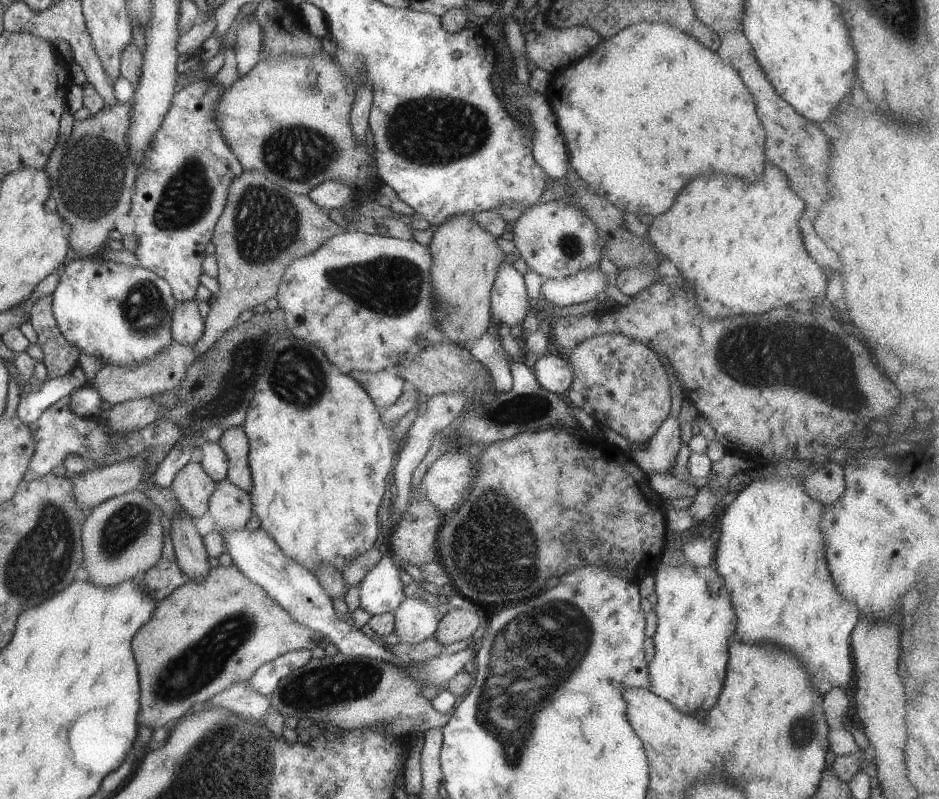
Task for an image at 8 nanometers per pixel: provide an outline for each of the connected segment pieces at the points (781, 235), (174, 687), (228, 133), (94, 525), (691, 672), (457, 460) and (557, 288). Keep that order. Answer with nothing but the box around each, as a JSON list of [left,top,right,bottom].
[[647,168,827,319],[132,566,323,726],[214,49,377,195],[82,488,166,586],[649,562,736,715],[419,449,474,514],[539,265,612,308]]

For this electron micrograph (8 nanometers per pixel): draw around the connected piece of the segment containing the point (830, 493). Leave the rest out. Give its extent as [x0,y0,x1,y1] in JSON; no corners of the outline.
[802,461,845,505]

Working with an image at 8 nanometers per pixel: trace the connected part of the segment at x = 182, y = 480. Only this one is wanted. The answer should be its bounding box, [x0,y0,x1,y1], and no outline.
[170,460,216,520]

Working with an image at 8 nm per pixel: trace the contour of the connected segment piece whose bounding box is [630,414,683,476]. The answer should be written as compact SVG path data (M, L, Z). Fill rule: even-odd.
M669 414L657 434L647 444L647 448L630 452L631 458L646 474L658 472L669 476L676 454L683 443L680 431L679 416Z

